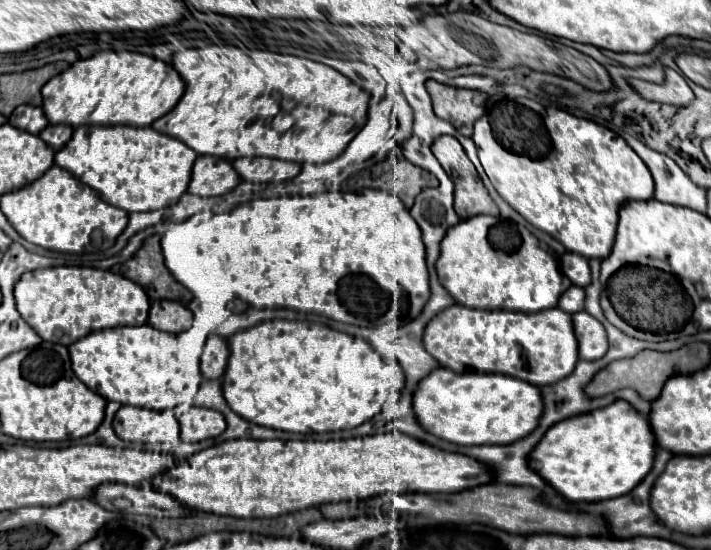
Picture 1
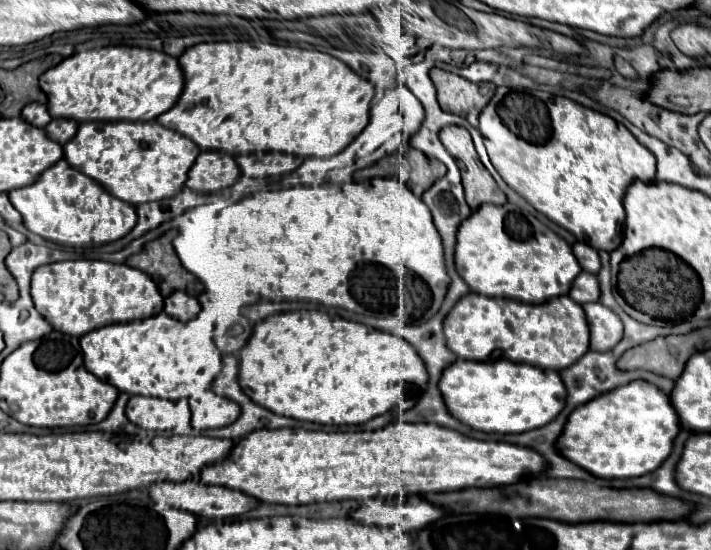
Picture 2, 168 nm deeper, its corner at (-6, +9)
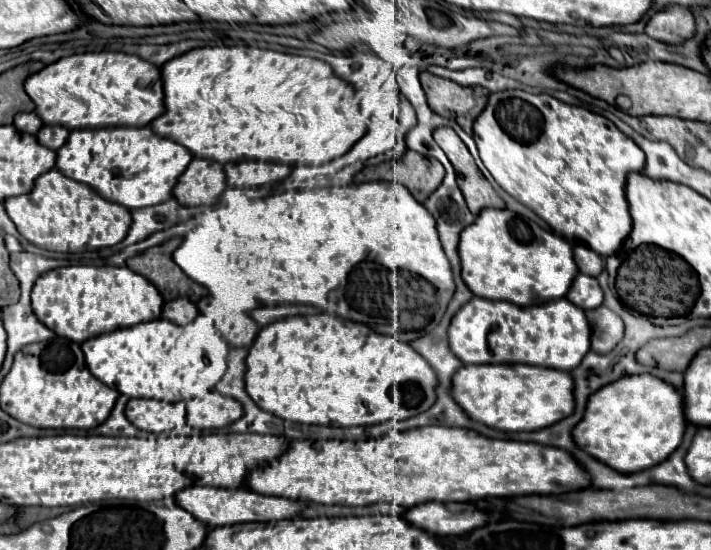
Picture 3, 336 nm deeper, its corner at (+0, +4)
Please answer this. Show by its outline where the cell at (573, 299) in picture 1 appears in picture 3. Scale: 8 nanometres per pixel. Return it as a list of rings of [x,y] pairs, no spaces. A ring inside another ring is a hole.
[[[579,273],[567,293],[567,299],[581,309],[595,309],[603,303],[603,291],[595,277]]]

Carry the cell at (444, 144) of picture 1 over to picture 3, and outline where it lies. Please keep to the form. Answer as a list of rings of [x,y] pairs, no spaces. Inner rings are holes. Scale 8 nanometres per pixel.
[[[439,127],[433,133],[433,137],[435,137],[437,145],[445,151],[449,161],[453,163],[457,177],[459,177],[459,187],[461,187],[465,201],[467,201],[469,209],[473,211],[473,215],[477,215],[481,209],[487,209],[487,207],[503,209],[505,207],[503,199],[495,193],[491,183],[483,177],[483,173],[475,165],[469,149],[459,139],[459,135],[451,127]]]

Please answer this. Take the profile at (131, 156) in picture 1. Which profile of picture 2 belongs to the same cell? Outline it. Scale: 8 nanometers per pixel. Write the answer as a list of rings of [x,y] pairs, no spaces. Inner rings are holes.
[[[157,120],[151,122],[81,122],[75,138],[63,146],[65,160],[79,172],[97,180],[109,194],[129,202],[133,206],[151,202],[143,198],[171,198],[187,182],[187,172],[199,156],[199,146],[187,136],[161,126]]]

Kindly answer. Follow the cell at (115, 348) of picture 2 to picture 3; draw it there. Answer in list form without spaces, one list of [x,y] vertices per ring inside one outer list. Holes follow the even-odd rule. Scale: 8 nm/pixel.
[[[199,315],[189,325],[175,325],[165,319],[137,323],[133,327],[125,327],[125,329],[119,329],[113,333],[93,337],[93,339],[85,341],[81,345],[81,349],[85,353],[89,371],[97,379],[101,379],[105,385],[117,389],[119,393],[123,393],[127,397],[153,397],[153,399],[169,401],[169,403],[189,401],[201,393],[211,391],[227,371],[227,353],[229,353],[227,341],[219,335],[213,321],[205,315]]]

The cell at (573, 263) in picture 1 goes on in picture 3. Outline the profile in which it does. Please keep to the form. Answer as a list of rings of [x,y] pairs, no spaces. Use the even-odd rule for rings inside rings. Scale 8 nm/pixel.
[[[577,243],[573,247],[573,255],[575,255],[575,263],[577,263],[581,273],[597,277],[603,271],[603,259],[591,247],[587,247],[583,243]]]

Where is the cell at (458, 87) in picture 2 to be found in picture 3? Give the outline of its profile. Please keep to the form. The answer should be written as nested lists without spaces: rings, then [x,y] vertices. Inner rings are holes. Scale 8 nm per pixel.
[[[427,71],[421,73],[421,85],[425,87],[429,107],[447,119],[455,119],[471,135],[471,125],[485,109],[487,95],[477,95],[473,87],[463,87]]]

